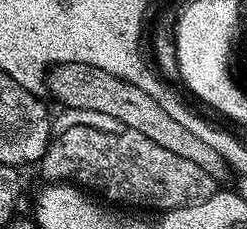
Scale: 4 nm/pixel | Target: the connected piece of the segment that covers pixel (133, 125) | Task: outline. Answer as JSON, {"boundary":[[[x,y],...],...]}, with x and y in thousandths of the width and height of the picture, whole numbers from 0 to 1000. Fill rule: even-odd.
{"boundary":[[[259,275],[223,284],[190,319],[190,397],[251,454],[304,472],[316,489],[385,489],[397,507],[449,507],[466,546],[530,576],[583,585],[583,603],[615,603],[632,638],[664,638],[664,655],[696,655],[725,690],[761,707],[794,707],[810,742],[826,742],[870,795],[899,795],[923,755],[915,694],[899,668],[858,655],[842,620],[794,603],[773,576],[676,498],[664,463],[632,445],[595,402],[567,393],[530,349],[498,349],[486,332],[457,332],[449,314],[425,314],[409,293],[368,279]]]}

